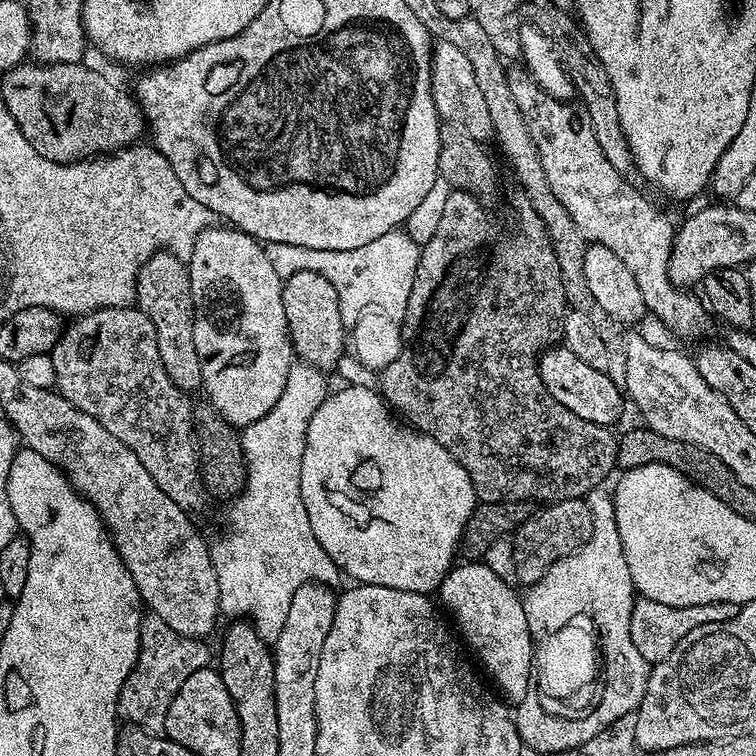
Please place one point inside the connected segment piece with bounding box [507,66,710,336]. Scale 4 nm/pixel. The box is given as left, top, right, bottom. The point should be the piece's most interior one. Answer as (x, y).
(608, 211)

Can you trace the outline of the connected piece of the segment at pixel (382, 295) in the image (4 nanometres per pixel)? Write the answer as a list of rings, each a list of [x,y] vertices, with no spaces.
[[[404,230],[382,234],[382,238],[374,238],[374,242],[358,246],[358,250],[310,250],[310,246],[286,246],[286,242],[264,244],[266,258],[270,258],[270,266],[274,266],[274,274],[278,274],[281,281],[289,280],[302,270],[322,274],[322,278],[338,290],[338,306],[348,326],[368,311],[382,310],[390,317],[403,317],[420,261],[420,249],[421,245]]]

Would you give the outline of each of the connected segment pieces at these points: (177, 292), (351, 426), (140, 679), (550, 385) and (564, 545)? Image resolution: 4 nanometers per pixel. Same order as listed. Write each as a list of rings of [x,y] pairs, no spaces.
[[[158,250],[141,266],[134,285],[134,304],[150,322],[154,322],[154,330],[158,338],[158,354],[162,358],[162,366],[166,366],[166,374],[170,374],[170,382],[184,392],[195,393],[202,385],[202,362],[198,358],[198,346],[194,346],[194,294],[188,277],[188,266],[185,261],[167,250]]]
[[[340,386],[337,392],[335,389],[326,397],[322,406],[318,406],[318,410],[314,410],[314,418],[310,418],[310,426],[306,430],[306,450],[302,454],[302,502],[306,506],[306,518],[310,518],[310,530],[314,530],[314,538],[318,538],[322,550],[326,550],[326,554],[336,564],[337,569],[352,579],[349,581],[356,584],[390,586],[403,592],[432,594],[439,589],[444,577],[454,567],[456,552],[458,556],[458,549],[464,539],[464,527],[470,514],[476,509],[478,497],[472,479],[468,477],[462,465],[438,442],[434,442],[434,438],[401,423],[376,388]]]
[[[144,614],[140,617],[140,649],[136,664],[130,670],[120,691],[116,711],[121,721],[131,727],[149,732],[151,736],[163,736],[166,726],[166,710],[174,702],[174,694],[182,690],[182,682],[198,670],[209,667],[208,648],[203,639],[183,636],[157,616]]]
[[[553,346],[547,349],[541,355],[538,367],[548,393],[558,402],[562,402],[566,410],[574,410],[578,418],[586,418],[586,422],[612,426],[623,414],[626,396],[621,385],[617,381],[616,385],[608,372],[594,370],[594,366],[582,362],[582,358],[578,358],[578,354],[571,352],[567,346]]]
[[[584,498],[557,500],[535,511],[511,537],[512,567],[524,586],[537,584],[548,573],[548,567],[571,552],[577,552],[592,535],[592,510]]]

